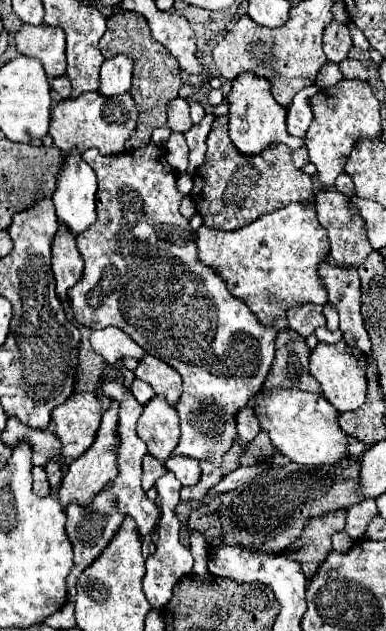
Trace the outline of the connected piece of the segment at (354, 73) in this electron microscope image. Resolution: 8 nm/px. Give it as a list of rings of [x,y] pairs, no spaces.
[[[345,59],[339,63],[341,67],[341,73],[345,79],[359,79],[359,81],[369,81],[369,71],[355,59]]]

